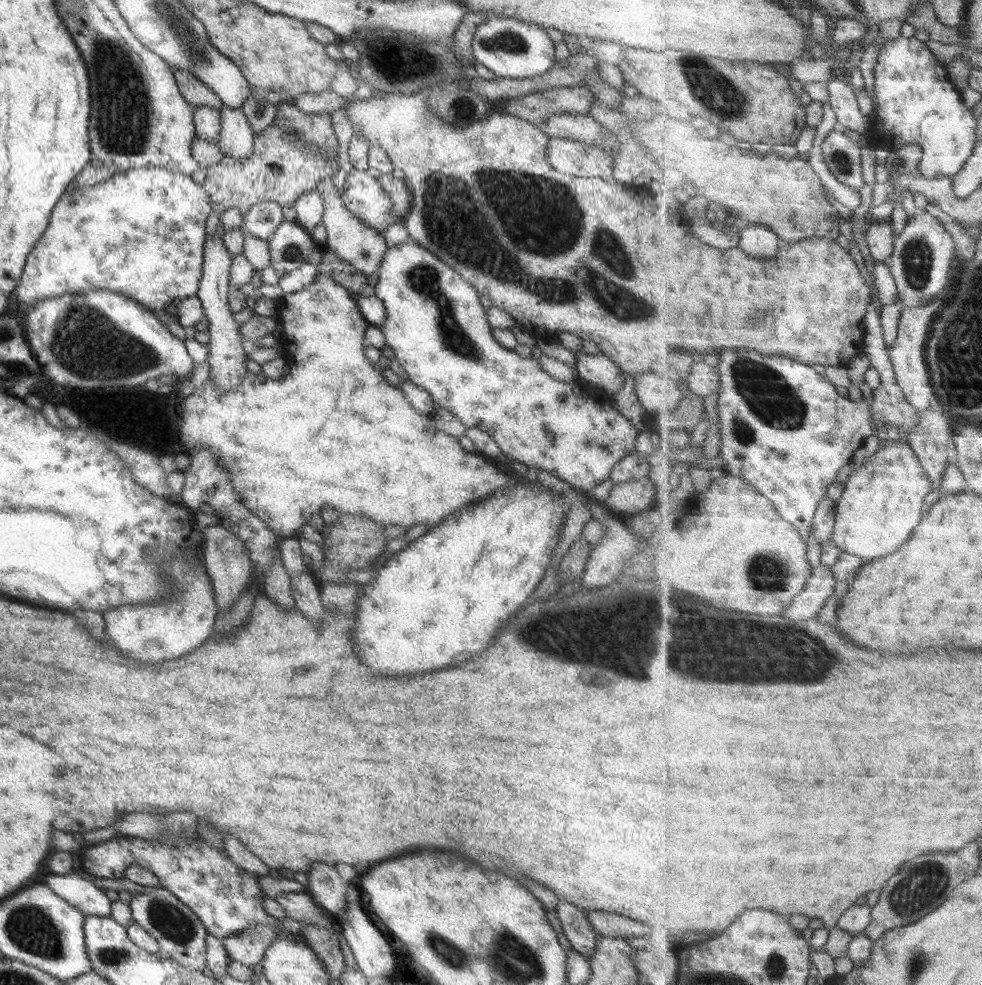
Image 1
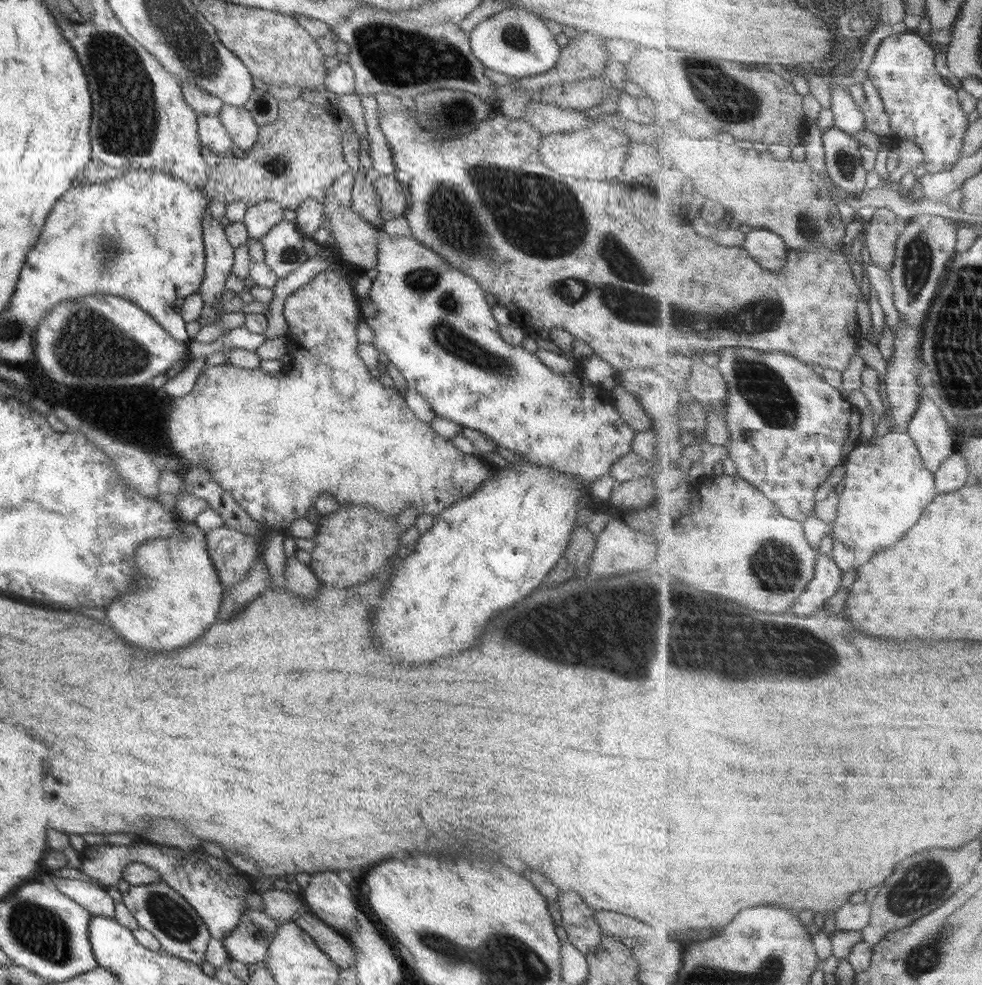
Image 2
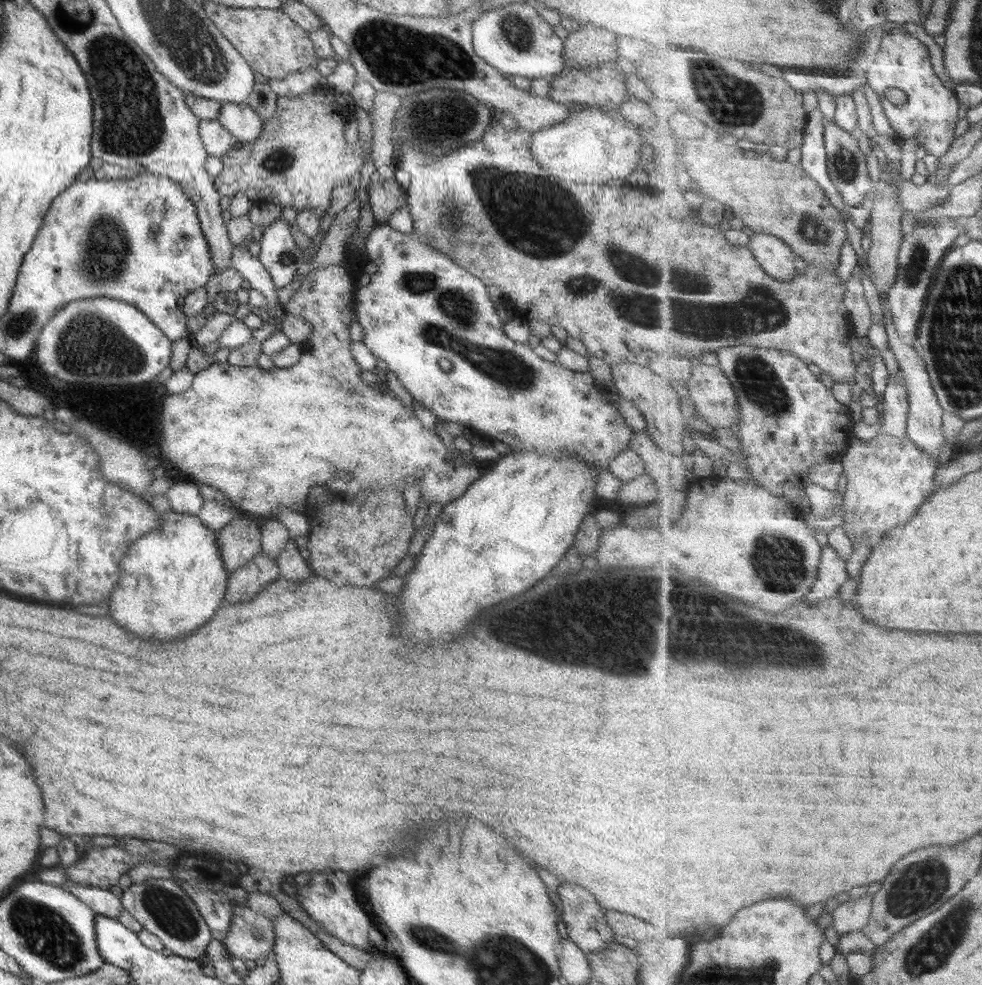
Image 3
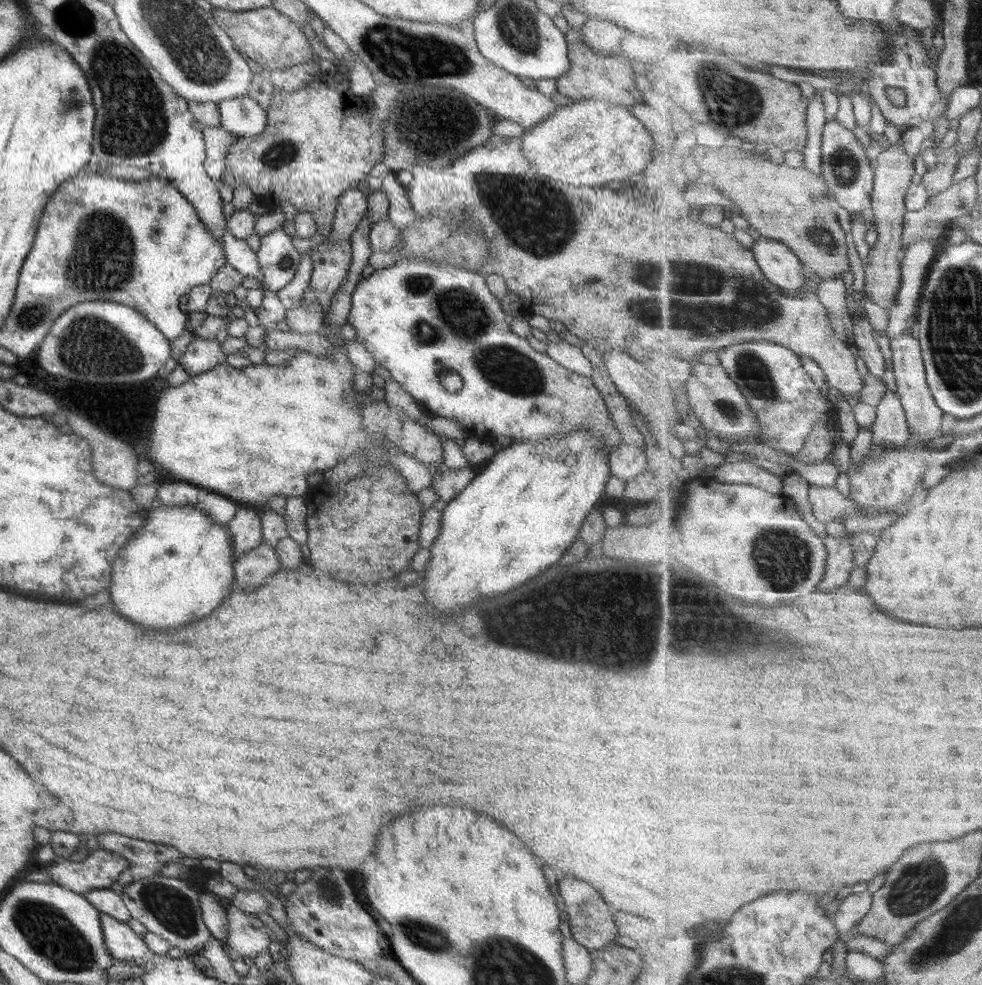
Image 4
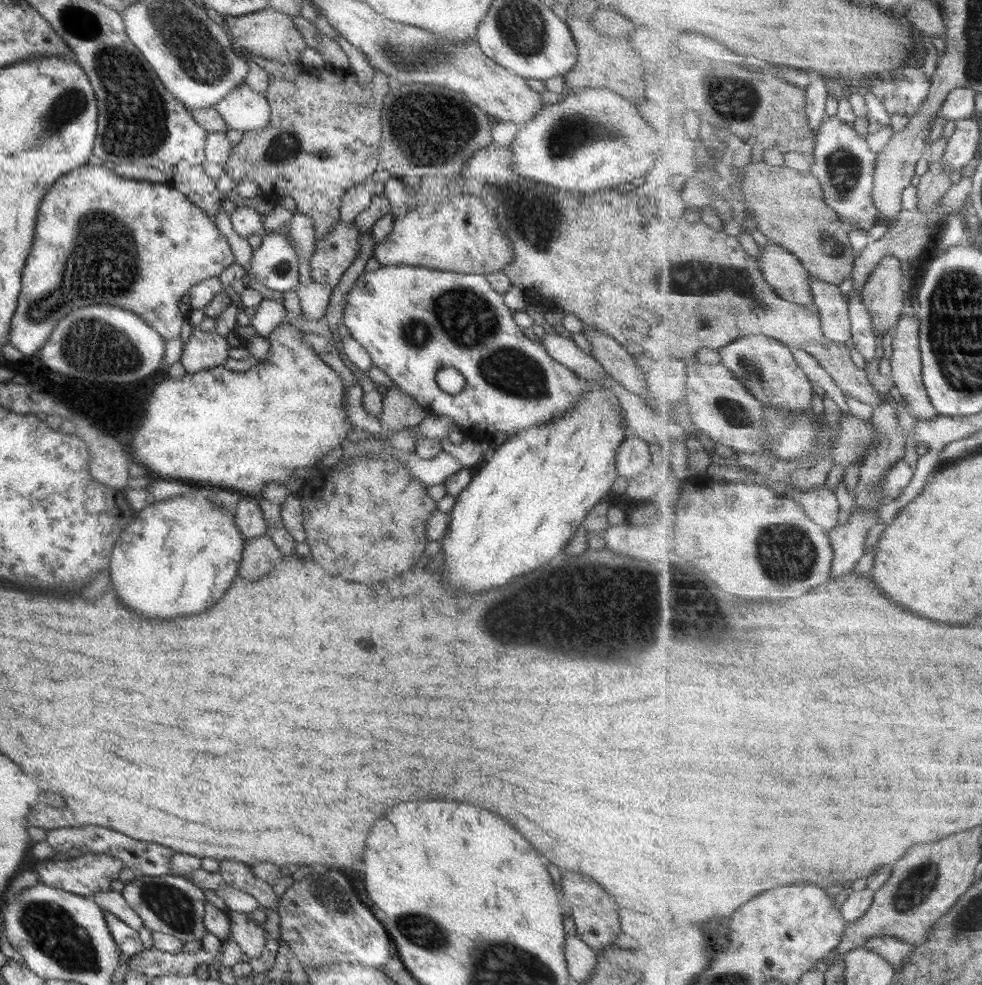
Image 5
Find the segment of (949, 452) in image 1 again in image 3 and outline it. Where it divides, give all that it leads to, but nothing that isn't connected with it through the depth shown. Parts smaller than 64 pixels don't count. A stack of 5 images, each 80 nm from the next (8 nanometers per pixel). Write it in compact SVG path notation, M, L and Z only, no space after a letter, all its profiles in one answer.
M878 292L878 300L882 305L883 312L883 323L885 328L885 333L887 336L887 347L894 354L895 360L899 366L899 373L903 375L905 384L907 385L907 390L909 390L910 397L910 413L908 418L908 436L911 440L921 446L926 452L931 452L932 456L937 457L938 462L942 460L941 448L945 444L945 435L943 432L943 419L945 414L945 409L941 406L936 396L934 386L931 382L931 377L928 369L926 368L925 362L922 360L921 352L919 351L917 345L909 345L901 338L899 338L895 328L891 322L891 312L888 309L886 299L887 294L884 292Z

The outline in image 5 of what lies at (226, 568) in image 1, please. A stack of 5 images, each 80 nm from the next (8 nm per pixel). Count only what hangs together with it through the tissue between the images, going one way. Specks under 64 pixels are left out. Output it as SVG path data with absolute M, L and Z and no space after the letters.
M240 496L232 516L234 517L235 526L245 543L250 538L266 535L266 524L255 497Z

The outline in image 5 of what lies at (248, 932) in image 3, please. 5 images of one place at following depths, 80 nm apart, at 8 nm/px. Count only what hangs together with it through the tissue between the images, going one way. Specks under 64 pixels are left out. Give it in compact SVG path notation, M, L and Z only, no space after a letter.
M229 911L228 921L230 924L230 935L240 948L242 954L251 958L259 958L265 946L266 938L262 924L254 921L248 913Z

